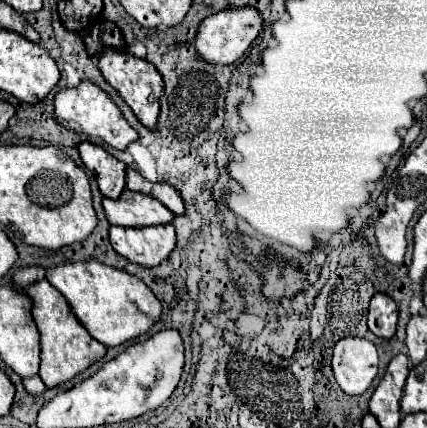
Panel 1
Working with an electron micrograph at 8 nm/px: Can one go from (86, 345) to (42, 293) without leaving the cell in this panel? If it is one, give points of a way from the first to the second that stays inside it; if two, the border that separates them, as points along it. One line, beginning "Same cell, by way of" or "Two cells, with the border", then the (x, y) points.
Same cell, by way of (83, 334), (58, 328)

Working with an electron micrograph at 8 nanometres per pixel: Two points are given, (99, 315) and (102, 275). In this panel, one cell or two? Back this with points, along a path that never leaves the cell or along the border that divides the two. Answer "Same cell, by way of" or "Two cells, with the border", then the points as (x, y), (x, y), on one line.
Same cell, by way of (100, 295)

